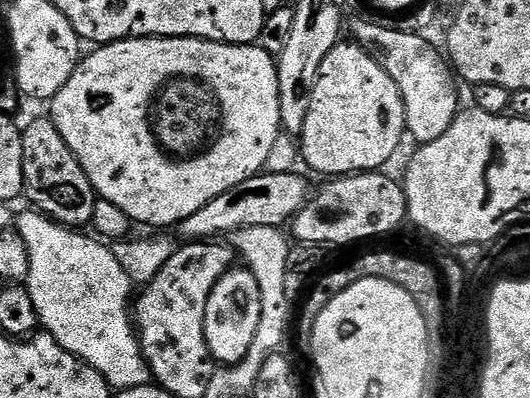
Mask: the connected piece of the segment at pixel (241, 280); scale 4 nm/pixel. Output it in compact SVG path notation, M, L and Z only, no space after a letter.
M234 266L219 278L219 282L215 282L211 298L207 298L205 341L218 365L232 366L247 358L247 350L251 350L251 341L259 327L260 309L259 282L255 282L248 268Z

